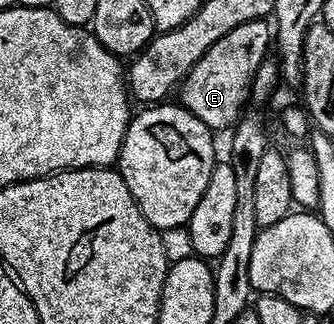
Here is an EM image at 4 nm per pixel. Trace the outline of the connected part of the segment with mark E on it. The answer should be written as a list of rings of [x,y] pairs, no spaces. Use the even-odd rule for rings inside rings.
[[[267,20],[243,22],[220,37],[198,59],[178,87],[179,102],[191,115],[198,117],[209,130],[229,128],[238,118],[244,101],[247,102],[251,83],[258,65],[272,45],[272,29]]]

